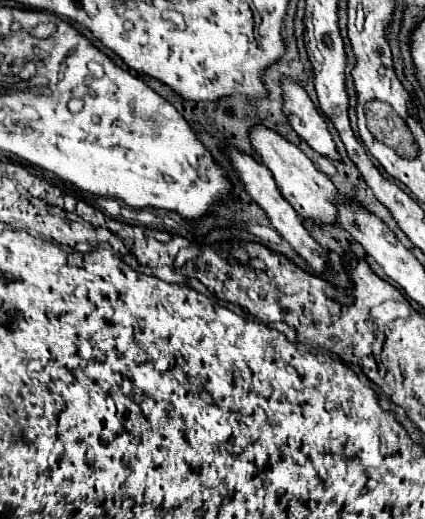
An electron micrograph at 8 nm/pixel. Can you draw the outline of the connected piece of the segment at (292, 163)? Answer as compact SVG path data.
M260 124L250 128L250 144L254 148L256 158L272 172L280 194L290 202L290 206L302 218L312 218L314 222L320 222L320 224L336 222L338 212L334 208L334 202L338 200L338 196L336 196L338 192L336 192L334 184L330 182L330 178L326 174L322 174L300 148L296 148L292 142L288 142L278 132L274 132L266 126L260 126Z

